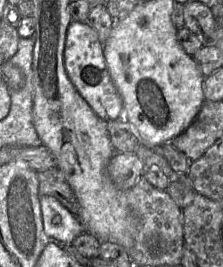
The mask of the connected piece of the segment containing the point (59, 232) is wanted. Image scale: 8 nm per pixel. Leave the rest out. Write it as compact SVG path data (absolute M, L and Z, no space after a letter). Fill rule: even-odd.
M40 196L43 229L50 241L71 243L86 232L85 227L69 209L56 198Z

